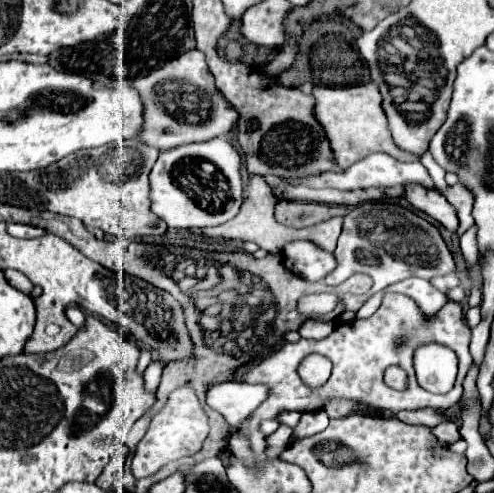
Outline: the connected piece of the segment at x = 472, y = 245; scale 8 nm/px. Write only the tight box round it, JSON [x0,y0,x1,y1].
[460,225,478,265]

